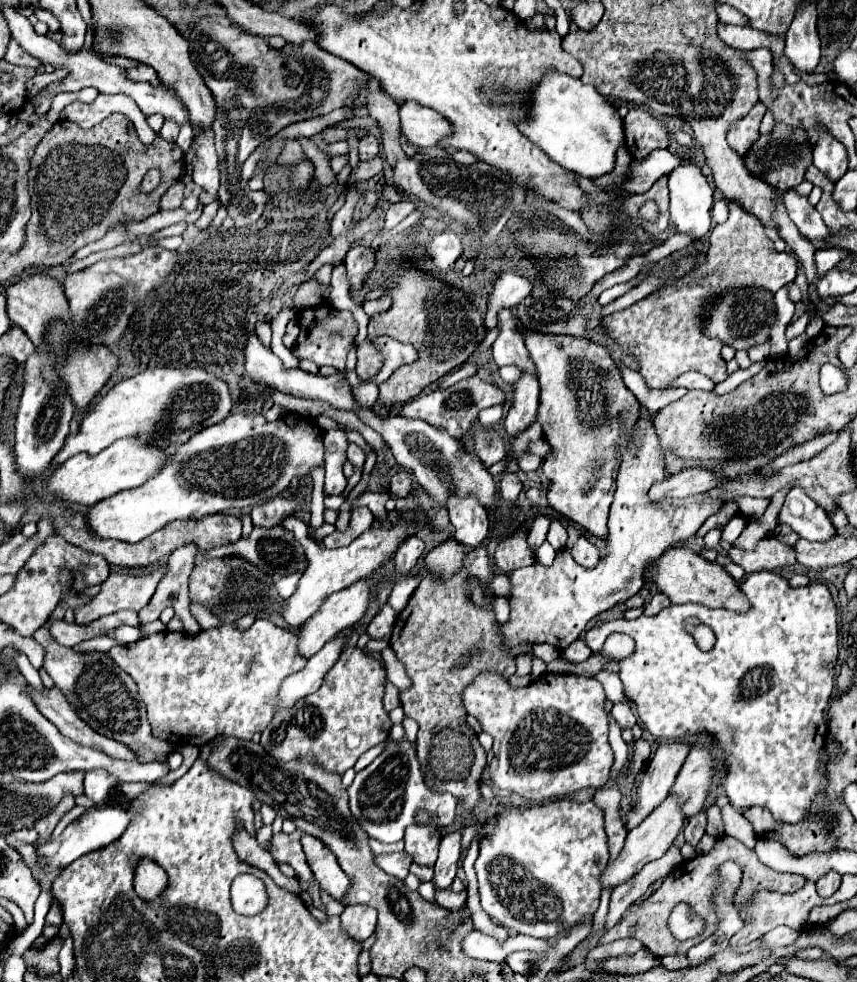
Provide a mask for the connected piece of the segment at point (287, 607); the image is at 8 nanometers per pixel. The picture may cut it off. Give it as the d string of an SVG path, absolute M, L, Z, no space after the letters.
M290 518L290 522L282 522L282 526L286 530L292 530L292 534L298 538L298 542L304 546L306 556L310 558L310 566L308 570L302 574L294 594L284 600L284 608L282 608L282 618L286 628L298 628L302 626L320 606L322 602L334 594L340 592L348 586L352 586L354 582L358 582L360 578L366 578L368 574L372 574L372 570L378 570L392 552L398 550L398 546L408 538L408 530L404 526L392 526L392 528L370 528L366 530L362 536L358 536L350 546L346 548L336 548L336 550L328 550L328 548L318 548L308 536L306 536L306 524L300 518Z

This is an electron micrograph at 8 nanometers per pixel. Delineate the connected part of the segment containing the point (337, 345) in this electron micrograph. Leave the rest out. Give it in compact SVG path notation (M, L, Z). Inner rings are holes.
M318 304L314 307L305 308L298 314L298 326L300 326L300 334L298 334L296 342L294 342L294 346L290 348L296 358L312 360L318 366L334 366L338 372L342 372L348 378L350 386L356 386L356 384L364 382L362 378L358 378L356 371L346 369L346 358L350 346L352 346L352 340L354 340L354 336L358 332L352 312L338 310L330 306L330 304ZM332 332L340 332L342 336L334 338Z

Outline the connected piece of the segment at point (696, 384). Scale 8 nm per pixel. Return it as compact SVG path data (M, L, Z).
M686 372L686 374L682 374L682 376L678 376L668 388L698 388L698 390L712 390L714 388L714 382L710 380L710 378L706 378L706 376L702 376L702 374L698 374L698 372Z

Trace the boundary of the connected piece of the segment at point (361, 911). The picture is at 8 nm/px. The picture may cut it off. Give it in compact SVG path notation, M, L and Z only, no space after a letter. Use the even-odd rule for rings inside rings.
M354 904L354 906L346 906L346 910L342 912L342 926L344 930L352 936L352 938L362 938L366 940L374 930L376 930L376 910L370 908L370 906L360 906L360 904Z

